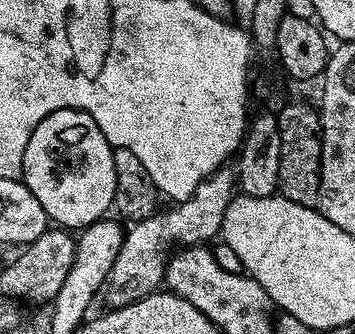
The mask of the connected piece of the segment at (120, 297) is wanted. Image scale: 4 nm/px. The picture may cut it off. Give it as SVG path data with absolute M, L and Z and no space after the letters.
M223 167L215 171L212 176L200 183L196 191L186 201L179 201L174 209L163 208L161 211L153 213L151 217L145 217L142 221L133 222L125 230L120 247L120 255L116 255L116 263L112 263L112 271L108 275L104 286L104 298L106 297L107 306L110 309L119 309L125 305L136 303L144 299L149 293L159 292L160 286L164 281L168 252L166 247L189 247L210 243L210 240L217 238L222 232L224 221L224 211L228 211L228 203L236 196L236 173L233 168Z

